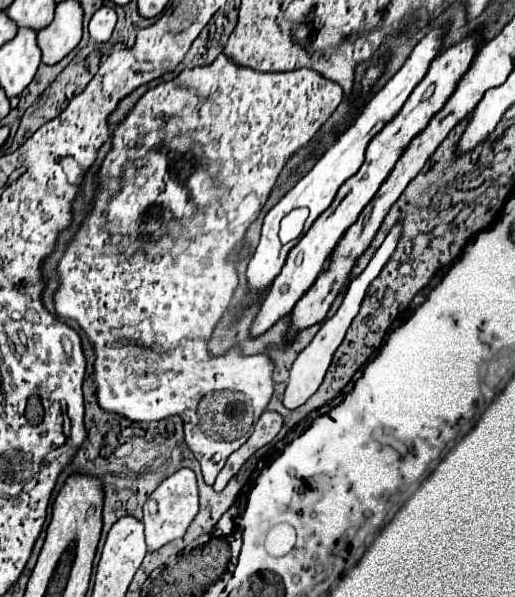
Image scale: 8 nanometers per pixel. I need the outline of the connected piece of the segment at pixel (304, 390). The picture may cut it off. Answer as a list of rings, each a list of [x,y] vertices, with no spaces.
[[[398,223],[398,225],[392,227],[392,231],[390,231],[388,237],[384,239],[382,247],[374,253],[374,257],[372,257],[372,261],[368,263],[368,267],[350,283],[348,293],[346,293],[342,305],[340,305],[340,309],[336,311],[336,315],[330,317],[330,319],[326,319],[326,321],[322,323],[322,327],[320,327],[320,331],[316,333],[316,337],[312,339],[312,343],[296,357],[296,361],[294,361],[294,365],[292,365],[292,369],[290,369],[290,379],[288,379],[288,383],[286,383],[286,391],[284,391],[284,399],[282,399],[282,405],[284,405],[286,409],[290,409],[290,411],[292,411],[292,409],[298,409],[300,405],[306,403],[306,399],[310,399],[310,397],[318,391],[318,387],[320,387],[320,383],[322,383],[322,379],[324,379],[324,375],[326,375],[326,371],[328,371],[328,367],[330,367],[330,361],[332,361],[334,351],[336,351],[338,345],[342,343],[346,329],[350,327],[352,319],[354,319],[356,313],[360,311],[360,303],[362,303],[362,299],[364,299],[364,293],[366,293],[368,285],[378,277],[378,273],[382,271],[382,267],[386,265],[386,261],[388,261],[390,255],[394,253],[396,243],[398,243],[398,239],[400,239],[400,233],[402,233],[402,225]]]

